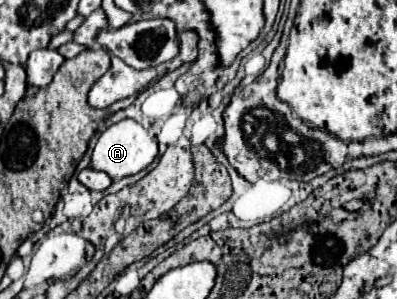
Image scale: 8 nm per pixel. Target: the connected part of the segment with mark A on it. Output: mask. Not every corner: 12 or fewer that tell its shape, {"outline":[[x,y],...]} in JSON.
{"outline":[[138,121],[108,127],[92,169],[120,181],[146,169],[158,139]]}

